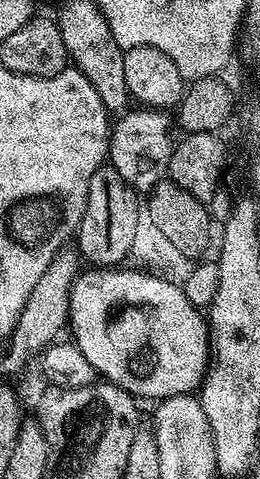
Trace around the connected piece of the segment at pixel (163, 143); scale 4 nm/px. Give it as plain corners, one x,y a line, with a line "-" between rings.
136,107
136,110
133,108
131,111
125,112
123,116
119,118
120,121
111,126
110,129
110,136
108,139
108,155
107,160
110,162
112,168
116,169
118,171
118,175
122,175
122,179
124,182
130,186
132,186
133,189
137,191
147,191
152,188
153,185
156,184
157,181
161,180
167,174
168,172
168,160
170,159
170,155
172,154
172,147
174,144
174,136
172,137
172,123
174,127
174,121
172,118
172,121
170,118
167,117
168,113
161,111
159,108
147,108
147,107

